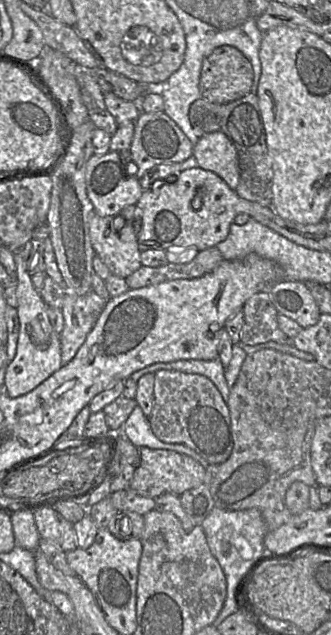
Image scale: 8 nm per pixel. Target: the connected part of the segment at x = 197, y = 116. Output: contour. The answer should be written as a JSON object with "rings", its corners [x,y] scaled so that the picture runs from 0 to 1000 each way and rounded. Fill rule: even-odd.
{"rings":[[[749,146],[683,164],[634,162],[604,154],[574,165],[568,183],[598,216],[625,209],[668,208],[713,233],[725,261],[725,282],[710,298],[713,304],[728,312],[792,324],[822,324],[822,263],[773,148]]]}

